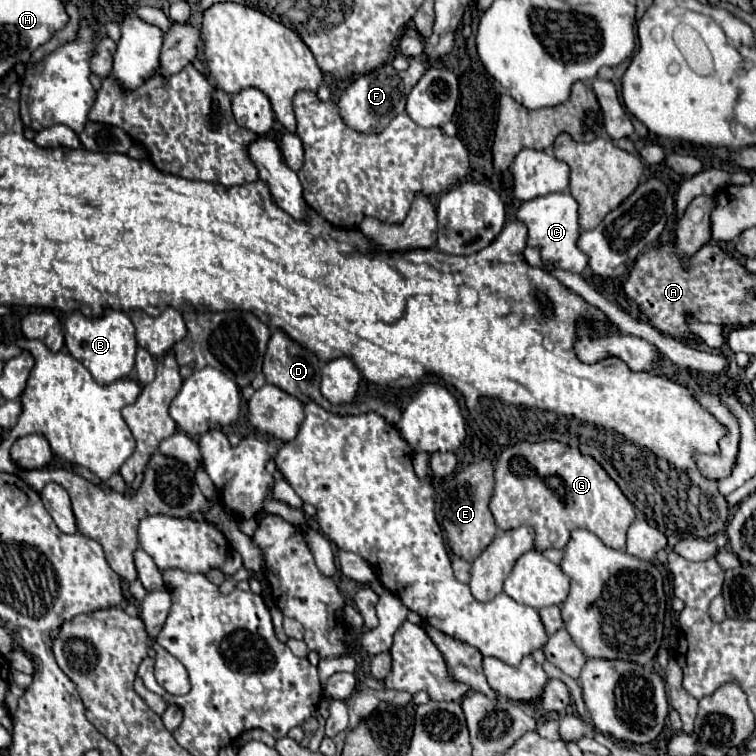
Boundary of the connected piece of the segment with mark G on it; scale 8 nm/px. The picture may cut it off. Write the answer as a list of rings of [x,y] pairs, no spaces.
[[[557,441],[543,443],[517,443],[505,447],[499,461],[495,463],[495,493],[489,503],[489,509],[495,517],[495,523],[501,531],[509,531],[513,527],[533,527],[535,533],[535,549],[565,549],[569,543],[569,535],[575,529],[593,531],[607,547],[617,551],[625,551],[625,537],[629,525],[635,521],[635,509],[621,493],[617,483],[605,473],[601,465],[597,465],[589,455],[581,455],[573,447],[565,447]]]

